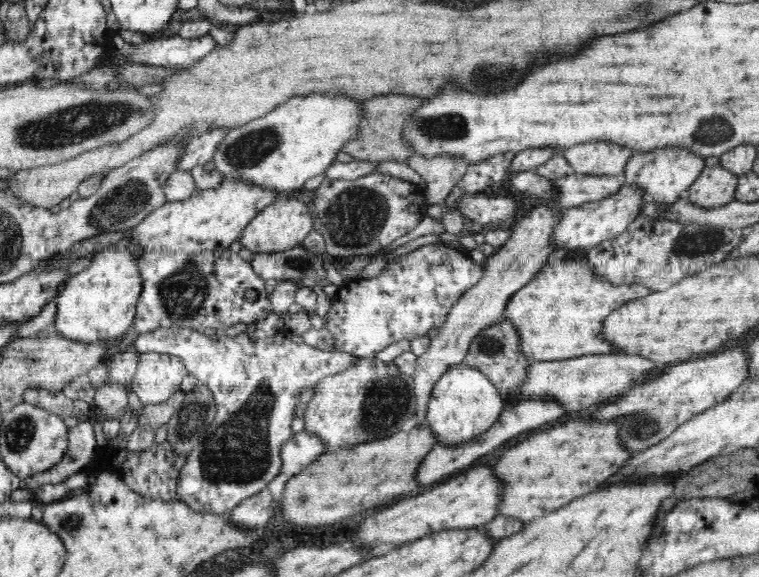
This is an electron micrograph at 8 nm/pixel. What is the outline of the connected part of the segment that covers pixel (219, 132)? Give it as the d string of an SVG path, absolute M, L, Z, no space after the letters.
M214 128L214 130L204 132L202 136L191 139L178 160L177 168L191 172L194 166L212 161L214 152L218 152L218 146L222 144L222 140L229 130L230 128Z

